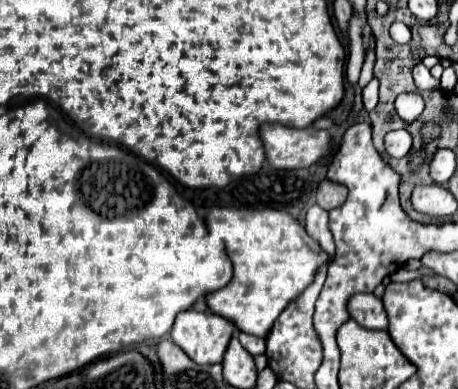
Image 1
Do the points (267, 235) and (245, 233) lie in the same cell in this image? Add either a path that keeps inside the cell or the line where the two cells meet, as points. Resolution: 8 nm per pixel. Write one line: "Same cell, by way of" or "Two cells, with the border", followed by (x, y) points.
Same cell, by way of (256, 229)

